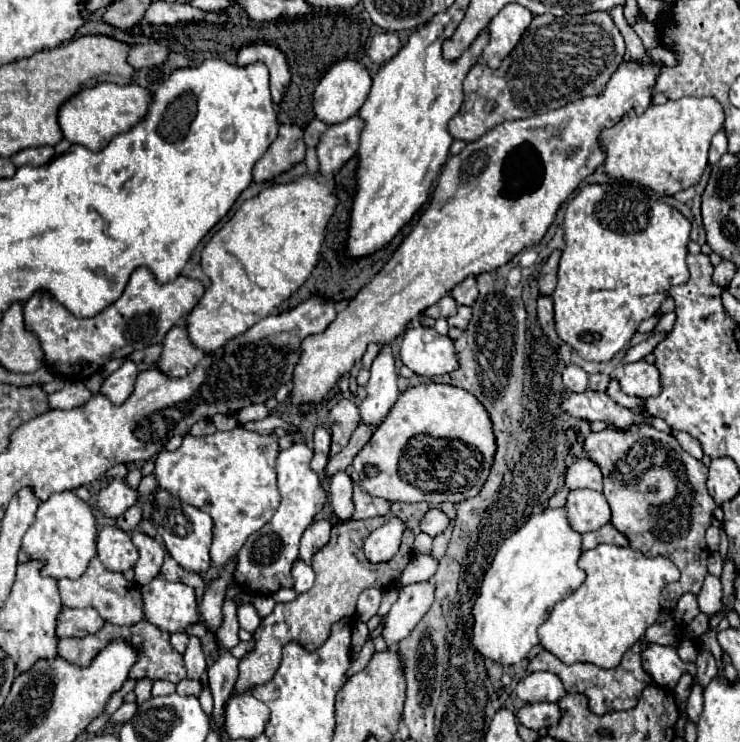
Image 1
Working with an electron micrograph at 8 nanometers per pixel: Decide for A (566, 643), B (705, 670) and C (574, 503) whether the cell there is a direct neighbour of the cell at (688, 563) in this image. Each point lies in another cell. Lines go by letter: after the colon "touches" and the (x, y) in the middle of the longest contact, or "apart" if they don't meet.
A: touches (669, 560)
B: apart
C: touches (608, 506)

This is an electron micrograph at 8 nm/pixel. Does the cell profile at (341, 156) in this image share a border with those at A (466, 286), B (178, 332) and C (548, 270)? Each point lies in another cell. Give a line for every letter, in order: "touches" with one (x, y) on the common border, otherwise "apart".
A: apart
B: apart
C: apart

